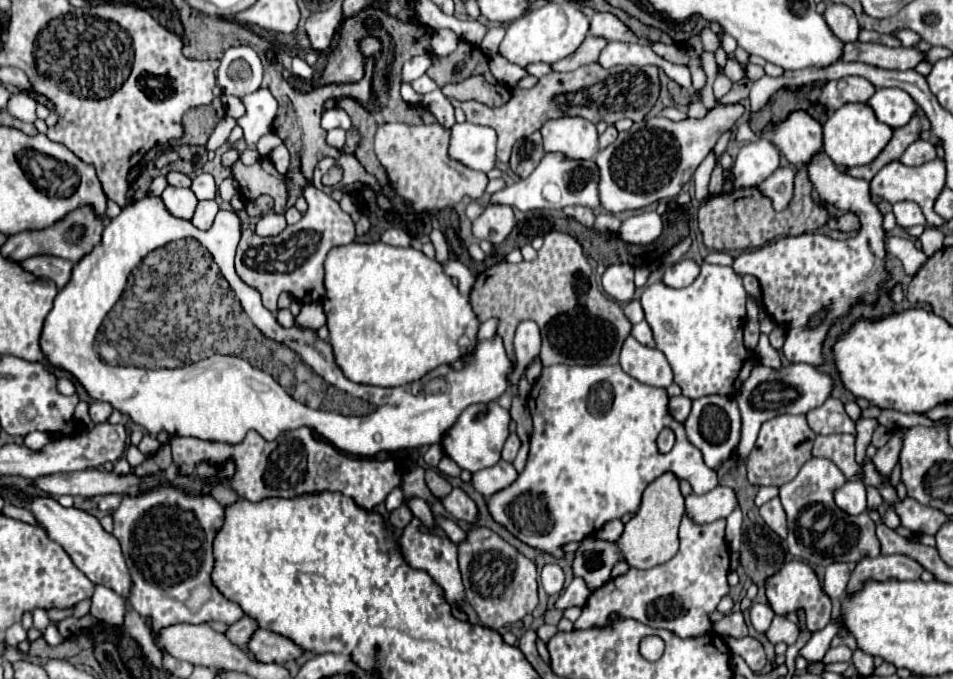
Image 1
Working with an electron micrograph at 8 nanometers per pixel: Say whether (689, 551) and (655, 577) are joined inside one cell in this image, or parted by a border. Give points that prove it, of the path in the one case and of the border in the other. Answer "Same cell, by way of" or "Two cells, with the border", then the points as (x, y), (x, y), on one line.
Same cell, by way of (674, 571)

